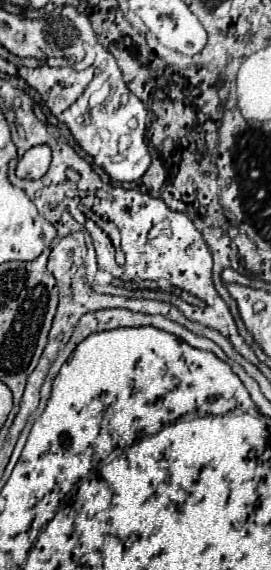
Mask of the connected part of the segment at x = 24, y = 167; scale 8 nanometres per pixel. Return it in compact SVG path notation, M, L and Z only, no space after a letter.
M36 145L30 151L26 151L24 157L20 159L16 167L16 175L20 179L40 179L48 171L50 161L52 161L52 155L48 145Z

